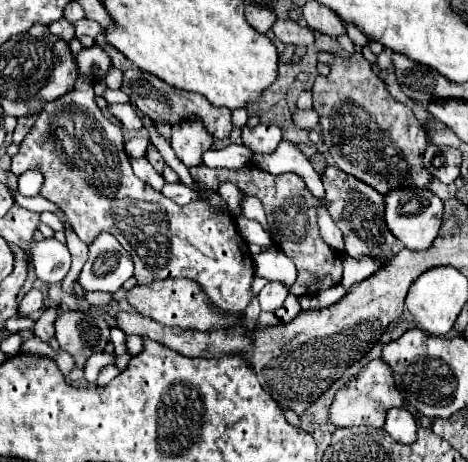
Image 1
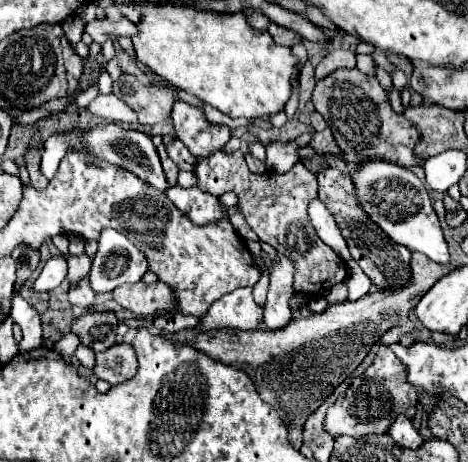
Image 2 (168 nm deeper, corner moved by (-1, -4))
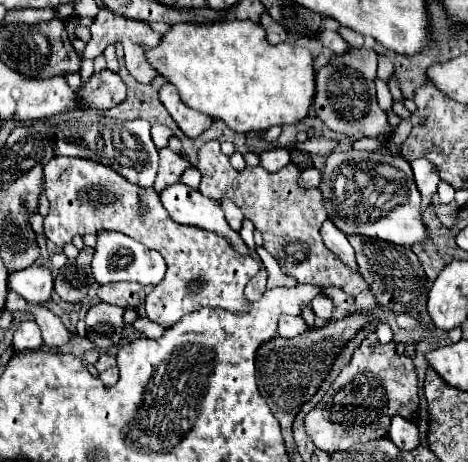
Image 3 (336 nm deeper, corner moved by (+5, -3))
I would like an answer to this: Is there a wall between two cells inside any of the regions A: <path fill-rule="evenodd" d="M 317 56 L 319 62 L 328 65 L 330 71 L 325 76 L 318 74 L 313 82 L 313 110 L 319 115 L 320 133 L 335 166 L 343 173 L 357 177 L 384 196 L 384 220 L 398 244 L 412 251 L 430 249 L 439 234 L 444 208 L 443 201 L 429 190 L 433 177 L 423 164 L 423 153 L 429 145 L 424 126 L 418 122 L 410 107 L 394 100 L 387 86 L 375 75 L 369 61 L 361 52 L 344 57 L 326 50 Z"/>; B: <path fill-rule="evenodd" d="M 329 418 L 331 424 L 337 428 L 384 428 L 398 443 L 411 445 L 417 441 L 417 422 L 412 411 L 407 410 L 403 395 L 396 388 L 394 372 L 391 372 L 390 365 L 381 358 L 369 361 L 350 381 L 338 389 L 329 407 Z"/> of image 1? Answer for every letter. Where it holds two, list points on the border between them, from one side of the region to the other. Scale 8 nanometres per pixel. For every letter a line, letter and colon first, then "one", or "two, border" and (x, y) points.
A: two, border (428, 189), (400, 187), (392, 189), (383, 195)
B: two, border (405, 407), (393, 407), (386, 414), (383, 427)

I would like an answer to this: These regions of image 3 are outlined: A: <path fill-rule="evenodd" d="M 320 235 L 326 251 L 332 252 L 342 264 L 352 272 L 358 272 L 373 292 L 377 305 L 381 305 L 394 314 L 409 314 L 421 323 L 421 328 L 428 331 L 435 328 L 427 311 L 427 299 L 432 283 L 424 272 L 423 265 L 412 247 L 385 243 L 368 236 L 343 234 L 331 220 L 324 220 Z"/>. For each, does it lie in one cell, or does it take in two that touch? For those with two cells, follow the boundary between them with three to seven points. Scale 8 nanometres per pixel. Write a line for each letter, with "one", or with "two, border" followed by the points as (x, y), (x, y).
A: two, border (348, 237), (347, 239), (355, 253), (358, 271)

